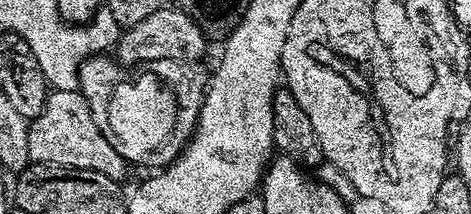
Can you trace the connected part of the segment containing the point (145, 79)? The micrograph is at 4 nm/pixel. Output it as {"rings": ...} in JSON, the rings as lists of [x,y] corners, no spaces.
{"rings":[[[145,72],[139,75],[133,77],[130,86],[125,87],[122,94],[118,94],[120,107],[112,112],[112,132],[121,137],[121,140],[116,140],[115,150],[131,165],[164,168],[176,157],[174,152],[158,150],[171,139],[177,116],[177,103],[173,93],[161,79]]]}

